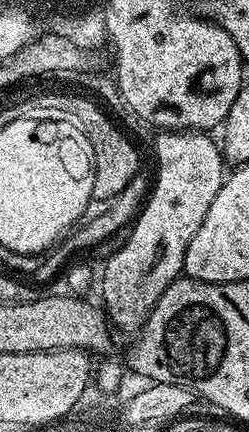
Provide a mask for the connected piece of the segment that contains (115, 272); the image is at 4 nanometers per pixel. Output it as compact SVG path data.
M167 130L158 135L153 142L153 150L157 153L157 179L152 179L151 189L128 231L129 239L106 260L105 267L101 270L104 311L112 325L116 329L118 326L125 334L136 335L149 319L159 296L163 296L163 292L172 282L182 277L187 244L191 244L195 232L199 232L199 224L203 224L203 219L211 209L211 200L215 200L215 195L219 193L219 188L227 177L227 163L223 151L216 141L209 139L208 133L199 130Z

